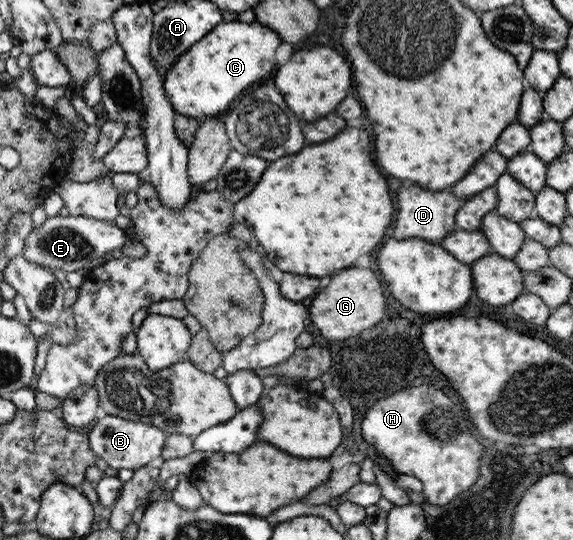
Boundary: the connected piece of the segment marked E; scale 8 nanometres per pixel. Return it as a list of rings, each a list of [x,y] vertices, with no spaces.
[[[57,215],[54,218],[46,218],[40,228],[29,231],[21,256],[31,263],[49,267],[52,271],[61,269],[67,273],[80,271],[84,264],[94,258],[103,257],[107,252],[117,254],[125,245],[125,232],[112,223],[83,216],[61,218]]]

